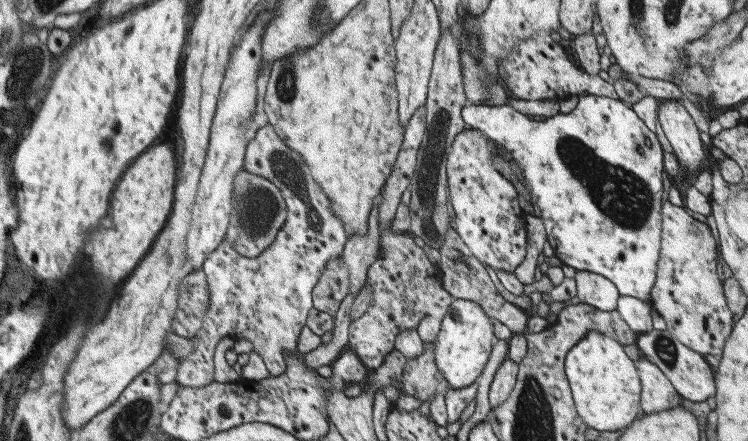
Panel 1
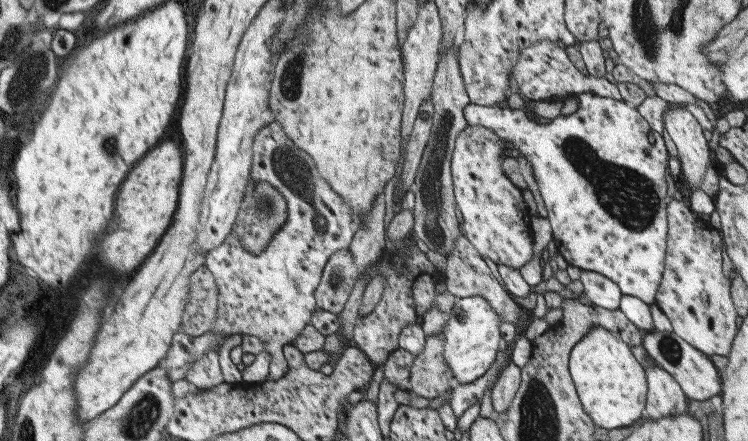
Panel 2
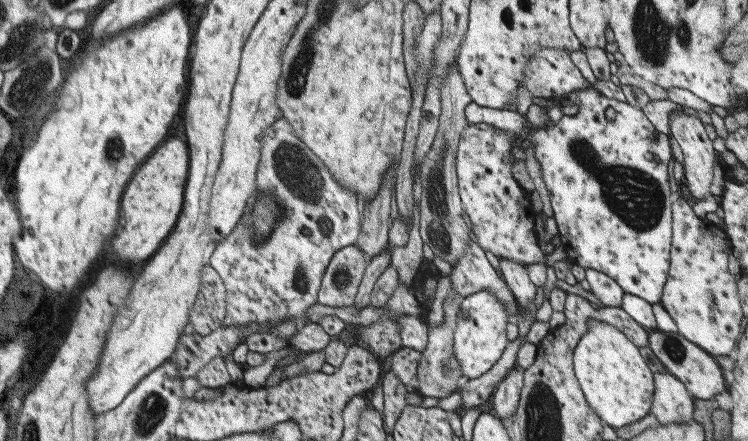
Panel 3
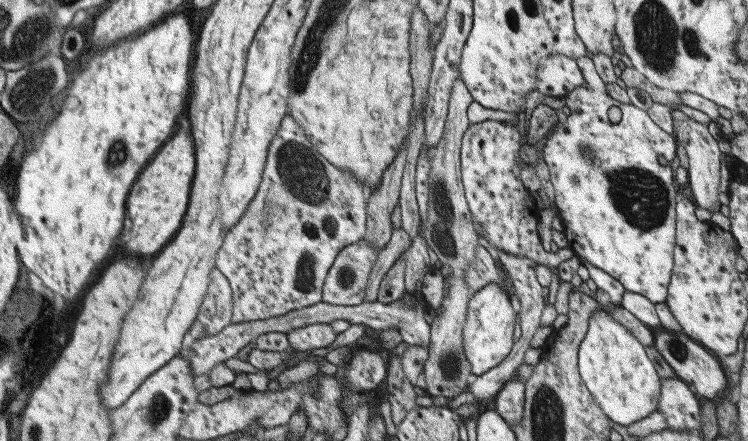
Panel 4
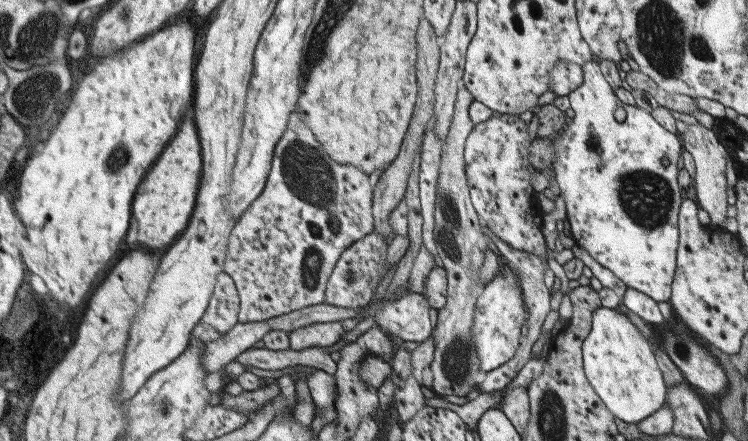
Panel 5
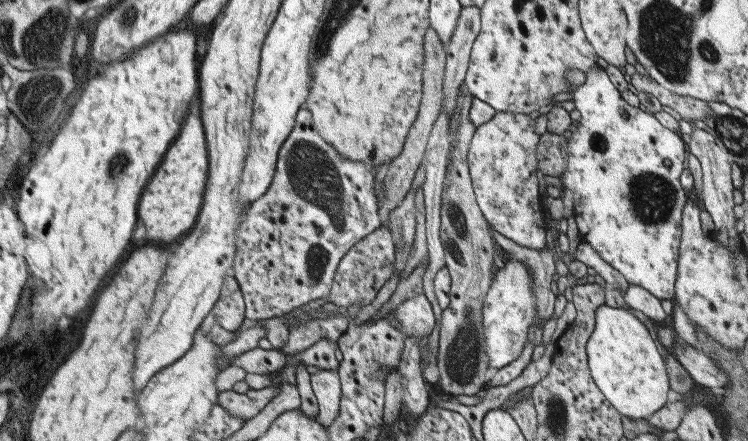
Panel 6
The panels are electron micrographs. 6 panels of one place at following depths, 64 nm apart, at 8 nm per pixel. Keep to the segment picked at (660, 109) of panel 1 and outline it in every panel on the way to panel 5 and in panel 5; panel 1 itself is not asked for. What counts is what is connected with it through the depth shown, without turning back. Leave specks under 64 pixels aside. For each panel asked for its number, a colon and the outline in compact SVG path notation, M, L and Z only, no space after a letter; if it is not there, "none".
2: M671 104L663 112L663 126L677 148L677 158L681 162L681 176L685 176L689 188L699 188L703 172L709 166L709 152L711 152L701 134L703 130L681 104Z
3: M681 110L669 114L669 136L679 144L683 154L683 182L693 198L707 196L711 182L713 146L705 126L695 116Z
4: M681 120L681 122L675 122L677 126L673 126L673 136L675 140L685 148L685 154L687 154L687 162L689 162L689 168L687 168L687 184L689 184L689 190L691 190L691 198L697 206L705 206L709 208L709 212L717 210L721 204L717 202L717 184L719 184L719 162L723 158L723 154L719 152L717 148L717 140L713 140L707 132L707 126L695 122L695 120Z
5: M685 124L685 130L677 134L677 138L681 140L683 150L687 150L693 158L695 164L695 176L693 176L693 190L695 190L695 200L699 204L701 210L705 210L711 218L713 226L721 228L721 222L725 218L725 178L723 178L723 170L725 170L725 160L729 160L727 152L723 150L725 146L721 146L715 138L715 134L711 130L707 130L701 124Z

